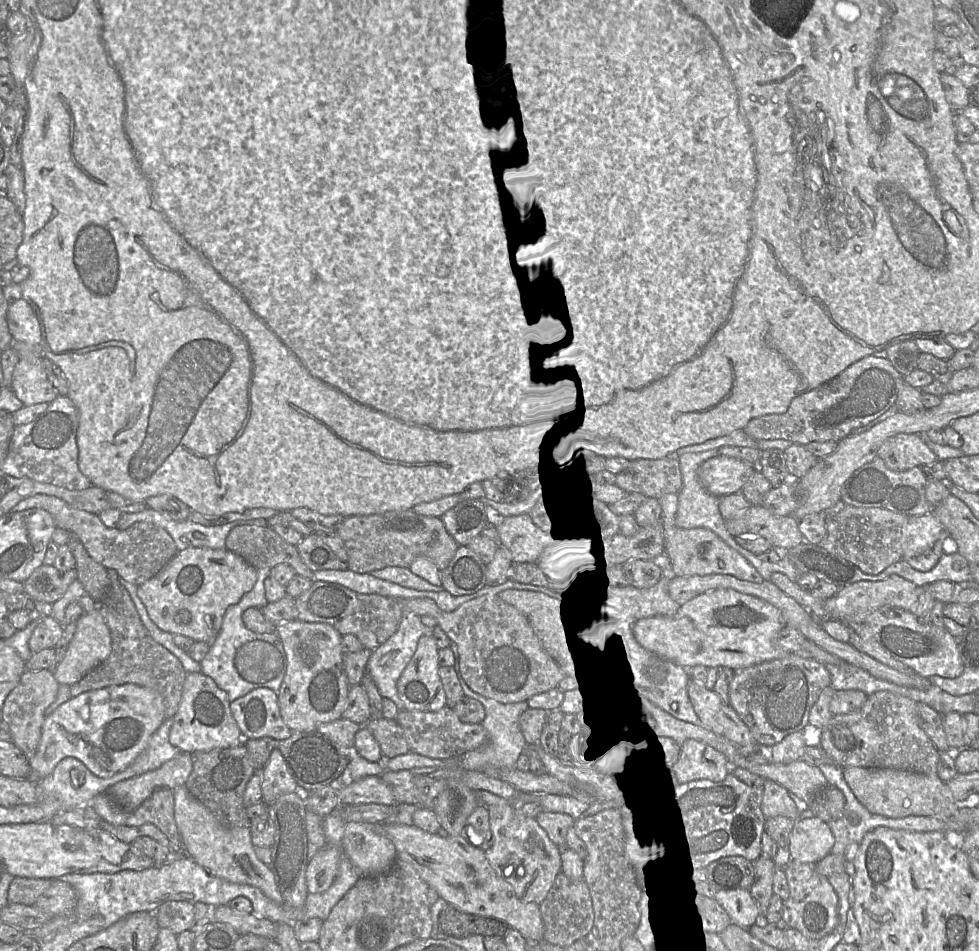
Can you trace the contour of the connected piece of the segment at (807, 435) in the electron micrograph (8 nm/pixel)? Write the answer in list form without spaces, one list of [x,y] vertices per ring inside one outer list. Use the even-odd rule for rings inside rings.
[[[873,355],[855,362],[832,380],[795,397],[783,414],[767,414],[752,419],[743,431],[755,440],[783,439],[794,444],[839,442],[870,423],[895,404],[904,382],[887,358]]]

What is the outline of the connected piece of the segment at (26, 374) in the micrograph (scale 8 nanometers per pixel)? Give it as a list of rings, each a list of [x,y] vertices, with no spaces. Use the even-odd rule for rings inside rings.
[[[44,356],[43,362],[28,362],[24,359],[18,361],[13,372],[11,390],[25,406],[38,403],[50,404],[58,396],[57,390],[48,379],[44,366]]]

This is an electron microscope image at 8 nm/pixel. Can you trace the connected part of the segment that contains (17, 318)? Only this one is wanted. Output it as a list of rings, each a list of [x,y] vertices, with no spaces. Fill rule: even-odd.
[[[23,298],[10,303],[7,310],[7,323],[13,340],[39,347],[41,327],[33,307]]]

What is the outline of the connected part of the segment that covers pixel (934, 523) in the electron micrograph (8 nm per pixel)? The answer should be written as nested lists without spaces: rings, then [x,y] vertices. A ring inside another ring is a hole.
[[[933,513],[908,518],[902,529],[901,546],[902,559],[921,572],[932,570],[944,554],[958,552]]]

